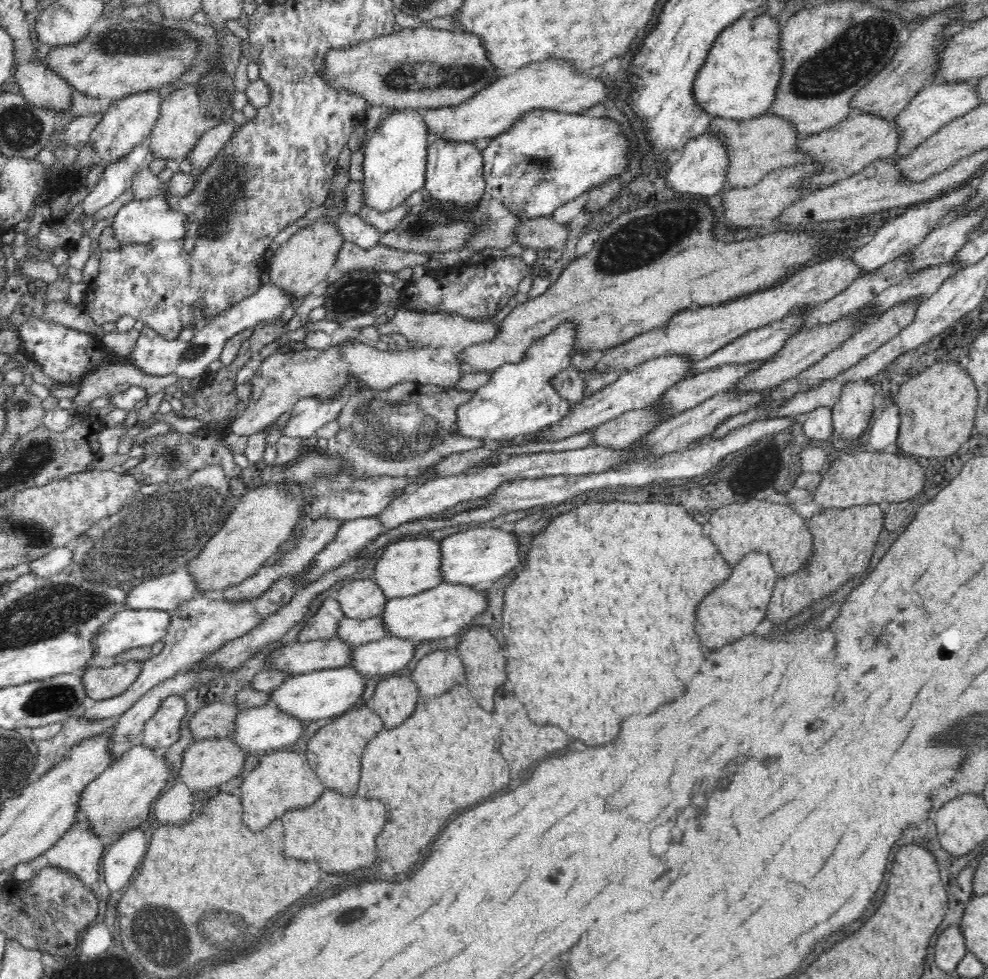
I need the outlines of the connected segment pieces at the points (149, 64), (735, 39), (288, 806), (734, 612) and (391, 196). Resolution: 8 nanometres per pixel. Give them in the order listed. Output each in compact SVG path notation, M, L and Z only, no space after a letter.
M124 22L108 32L98 32L96 36L86 36L82 42L72 46L52 47L50 54L44 58L44 65L56 73L60 79L66 81L75 91L86 96L103 100L105 103L122 99L132 93L157 91L161 87L176 84L182 74L192 65L192 59L197 54L197 42L183 30L172 28L158 28L146 22Z
M764 15L740 18L720 32L693 81L693 98L702 111L728 120L748 120L769 109L781 78L778 41L782 23Z
M277 749L275 752L262 755L258 765L241 783L241 805L243 821L254 832L266 828L274 819L292 809L311 805L325 789L320 777L308 763L305 753L291 749Z
M762 551L744 555L733 568L732 576L716 586L710 594L706 594L698 606L696 634L700 636L702 644L706 648L718 648L720 644L728 644L728 640L736 640L748 632L754 632L758 622L766 616L766 608L777 579L778 574L772 568L768 553Z
M398 110L388 115L372 132L364 148L362 200L373 211L394 211L406 198L425 186L427 150L425 123L412 110Z

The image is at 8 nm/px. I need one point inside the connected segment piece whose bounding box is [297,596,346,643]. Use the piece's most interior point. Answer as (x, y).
(323, 625)

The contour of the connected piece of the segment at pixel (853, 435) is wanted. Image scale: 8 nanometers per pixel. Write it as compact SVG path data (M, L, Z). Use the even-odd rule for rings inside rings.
M857 380L842 387L839 399L831 408L833 432L838 438L857 443L874 412L874 385L868 380Z

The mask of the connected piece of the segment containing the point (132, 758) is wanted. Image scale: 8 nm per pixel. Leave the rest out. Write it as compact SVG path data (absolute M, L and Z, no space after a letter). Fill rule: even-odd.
M144 745L133 746L82 790L77 800L77 816L85 819L86 826L94 835L102 838L138 829L146 820L152 802L166 790L172 773L165 755Z

